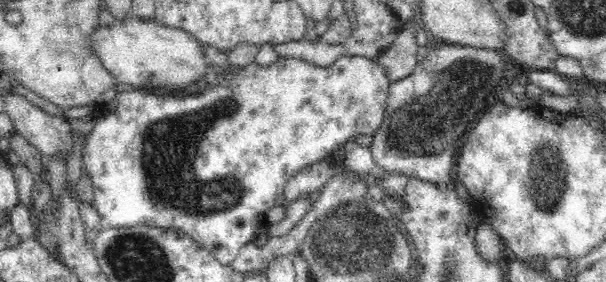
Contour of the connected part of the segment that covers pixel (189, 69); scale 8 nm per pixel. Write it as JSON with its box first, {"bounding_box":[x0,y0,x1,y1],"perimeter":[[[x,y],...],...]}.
{"bounding_box":[89,16,211,91],"perimeter":[[[131,16],[115,20],[112,27],[100,25],[89,37],[91,49],[100,64],[112,73],[117,83],[130,84],[134,88],[180,91],[198,82],[211,62],[204,55],[202,43],[188,32],[164,27],[154,20]]]}

